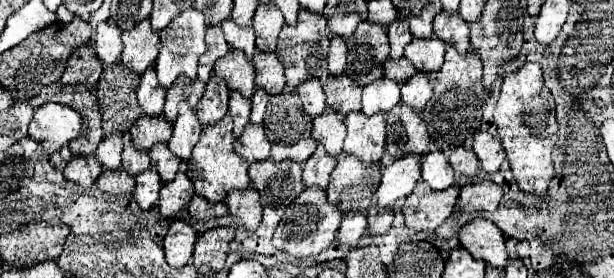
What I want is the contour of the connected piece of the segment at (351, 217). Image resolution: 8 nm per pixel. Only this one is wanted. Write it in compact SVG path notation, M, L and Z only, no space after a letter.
M346 213L342 217L340 229L338 229L338 241L344 247L356 247L360 237L366 233L366 215L362 213Z

